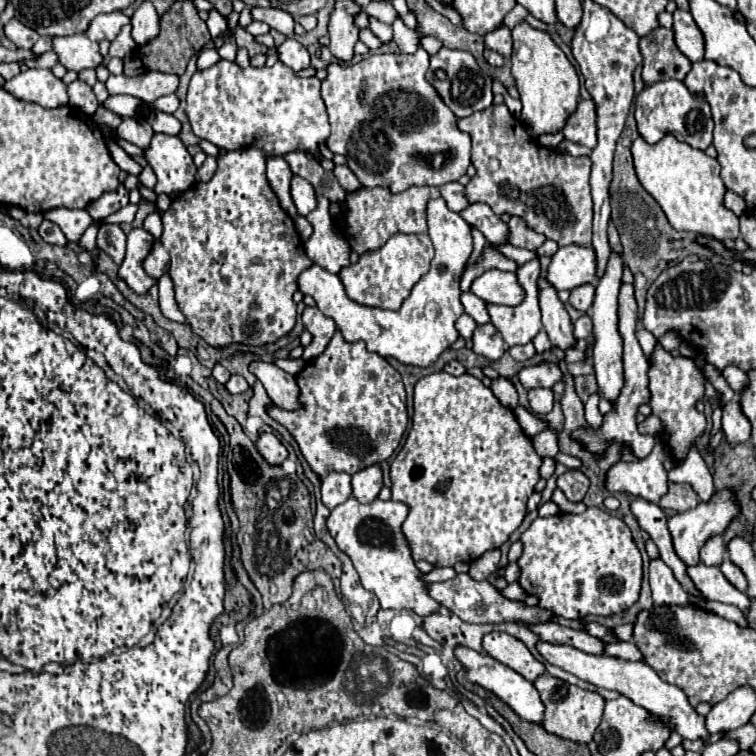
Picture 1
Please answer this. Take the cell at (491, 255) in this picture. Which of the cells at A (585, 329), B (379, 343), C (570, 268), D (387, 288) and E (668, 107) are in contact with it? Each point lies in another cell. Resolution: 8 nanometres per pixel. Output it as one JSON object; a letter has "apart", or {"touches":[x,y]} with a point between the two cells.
{"A":"apart","B":{"touches":[460,284]},"C":"apart","D":"apart","E":"apart"}

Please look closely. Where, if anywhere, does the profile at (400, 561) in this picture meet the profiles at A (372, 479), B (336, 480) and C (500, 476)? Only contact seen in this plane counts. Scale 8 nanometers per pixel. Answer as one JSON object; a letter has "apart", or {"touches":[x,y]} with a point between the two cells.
{"A":{"touches":[361,502]},"B":{"touches":[341,503]},"C":{"touches":[403,524]}}

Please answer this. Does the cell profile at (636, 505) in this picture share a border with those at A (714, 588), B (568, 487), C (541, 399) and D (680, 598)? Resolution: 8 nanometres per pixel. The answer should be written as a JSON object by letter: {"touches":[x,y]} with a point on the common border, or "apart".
{"A":{"touches":[692,582]},"B":"apart","C":"apart","D":{"touches":[673,575]}}

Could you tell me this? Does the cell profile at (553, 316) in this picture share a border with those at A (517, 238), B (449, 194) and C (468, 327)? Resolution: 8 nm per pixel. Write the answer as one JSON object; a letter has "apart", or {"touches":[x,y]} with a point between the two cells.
{"A":"apart","B":"apart","C":"apart"}

